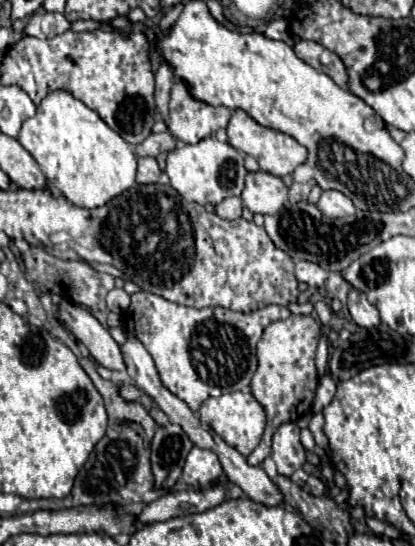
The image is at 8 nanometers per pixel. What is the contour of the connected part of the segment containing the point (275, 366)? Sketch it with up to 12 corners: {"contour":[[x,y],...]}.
{"contour":[[292,315],[264,329],[252,393],[268,425],[282,423],[310,411],[320,325]]}

